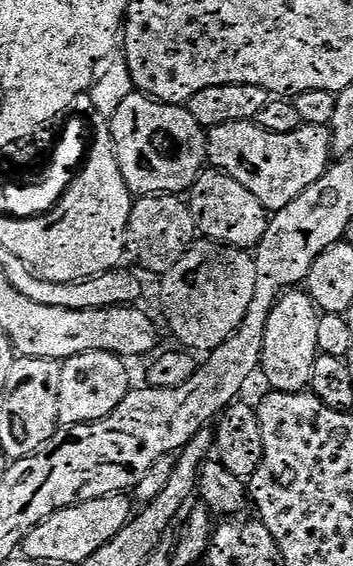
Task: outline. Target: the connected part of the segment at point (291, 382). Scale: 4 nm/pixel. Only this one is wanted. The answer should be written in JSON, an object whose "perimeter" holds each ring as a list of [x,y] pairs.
{"perimeter":[[[291,289],[275,303],[268,317],[268,325],[264,331],[264,349],[262,350],[261,374],[264,373],[271,390],[280,392],[305,392],[309,388],[315,357],[310,357],[308,365],[302,367],[286,367],[284,359],[276,359],[272,353],[313,353],[318,352],[316,343],[316,327],[319,310],[313,299],[302,289]]]}

